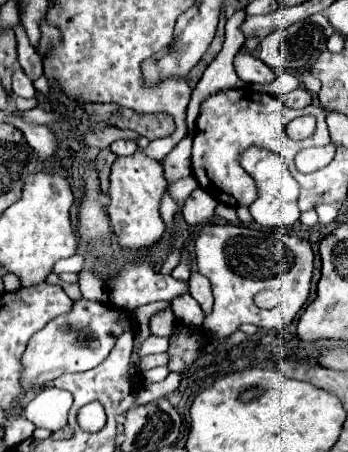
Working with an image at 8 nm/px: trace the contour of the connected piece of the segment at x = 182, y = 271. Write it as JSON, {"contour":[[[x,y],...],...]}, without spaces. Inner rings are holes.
{"contour":[[[182,252],[182,262],[180,262],[178,268],[174,268],[172,276],[174,276],[176,280],[188,282],[188,278],[190,278],[190,260],[188,260],[188,254],[186,254],[186,252]]]}

